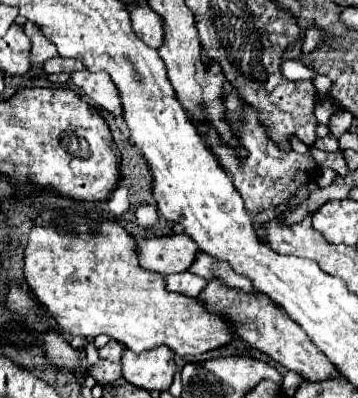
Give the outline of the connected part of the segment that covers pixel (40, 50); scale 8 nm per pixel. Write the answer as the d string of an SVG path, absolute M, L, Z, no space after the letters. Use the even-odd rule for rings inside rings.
M27 22L25 24L25 32L27 32L29 40L31 40L31 64L39 64L41 66L45 60L59 56L55 44L41 32L41 28L37 24Z

